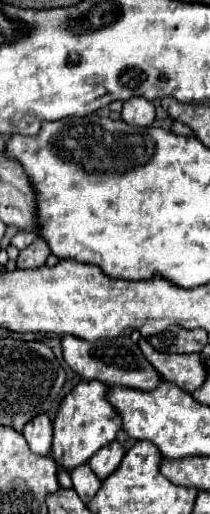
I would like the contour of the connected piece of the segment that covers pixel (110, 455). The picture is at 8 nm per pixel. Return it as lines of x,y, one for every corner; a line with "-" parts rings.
113,441
113,443
105,445
103,449
99,449
99,451
89,459
89,467
91,467
93,473
103,481
105,477
109,477
109,475
119,467
123,455
125,455
125,449
123,449
117,441

